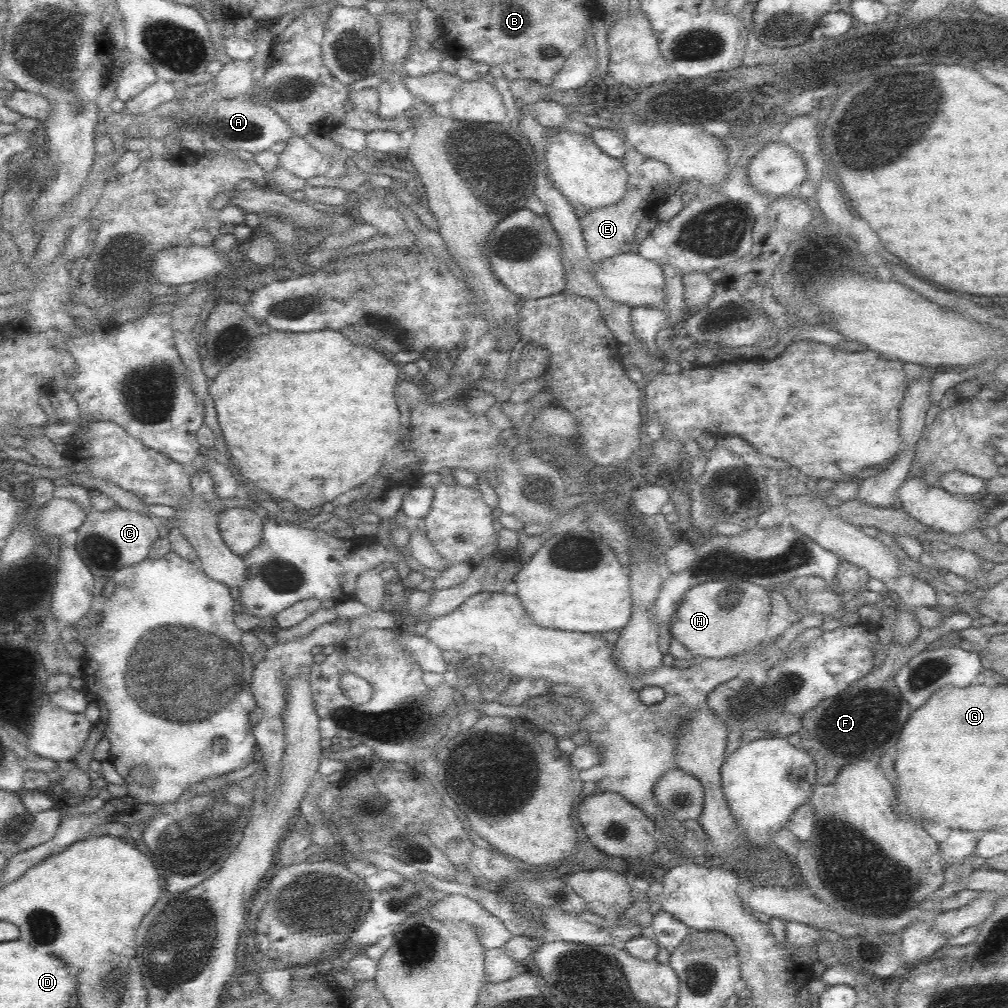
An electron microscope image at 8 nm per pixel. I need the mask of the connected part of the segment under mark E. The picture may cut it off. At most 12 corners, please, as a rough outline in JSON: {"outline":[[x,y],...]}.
{"outline":[[627,150],[626,194],[580,217],[598,264],[630,251],[643,216],[680,193],[667,164]]}

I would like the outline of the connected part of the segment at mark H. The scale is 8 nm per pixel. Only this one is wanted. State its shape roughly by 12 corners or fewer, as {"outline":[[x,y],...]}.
{"outline":[[744,580],[686,592],[669,631],[694,658],[764,642],[768,590]]}

